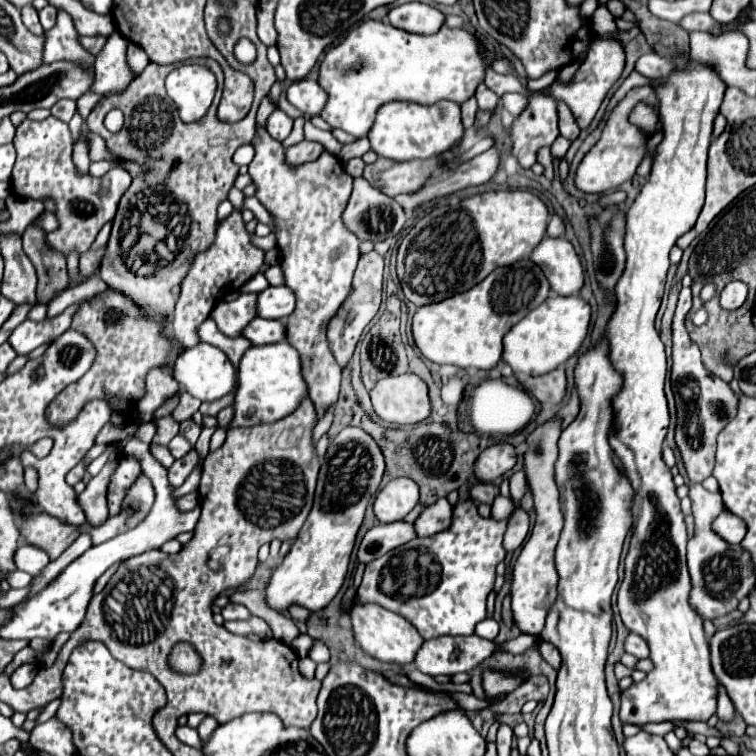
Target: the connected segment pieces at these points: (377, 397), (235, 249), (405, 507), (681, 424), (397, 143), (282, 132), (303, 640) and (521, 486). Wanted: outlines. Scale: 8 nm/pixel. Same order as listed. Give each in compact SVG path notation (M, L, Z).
M400 373L380 379L370 389L374 413L386 423L414 425L430 415L426 383L414 373Z
M232 211L226 219L218 223L214 243L204 253L198 253L192 259L192 265L180 285L180 297L174 311L174 337L182 347L192 347L194 343L200 343L196 333L198 325L208 319L210 311L218 305L218 301L224 299L224 295L228 295L230 291L238 291L248 279L252 279L260 271L262 255L264 251L256 249L250 243L250 235L246 233L242 215L238 211Z
M398 477L386 483L374 499L374 515L380 523L404 519L418 503L418 485L412 479Z
M682 287L678 307L674 313L672 321L672 391L676 397L676 409L678 409L678 423L676 423L676 433L674 441L680 451L680 457L684 461L686 473L690 483L700 483L704 481L714 467L714 453L716 453L716 435L720 429L734 419L736 409L738 409L738 397L732 393L730 385L724 383L722 379L714 377L700 361L700 349L692 343L688 337L688 331L684 327L686 313L690 311L692 305L692 295L690 287Z
M388 101L378 113L372 129L368 131L368 139L378 157L394 159L394 161L410 161L410 159L428 159L434 155L442 155L452 149L464 135L464 127L460 121L460 105L454 101L438 101L434 105L420 105L410 101Z
M276 109L276 111L268 117L268 121L266 121L266 131L268 131L274 139L284 141L284 139L290 135L290 131L292 131L292 123L294 123L294 121L292 121L284 111Z
M300 634L298 638L291 643L293 651L299 658L305 658L313 645L313 639L307 634Z
M516 471L512 477L510 477L510 495L512 495L512 499L516 501L516 503L520 503L520 499L522 499L522 495L526 493L526 475L524 475L524 471Z

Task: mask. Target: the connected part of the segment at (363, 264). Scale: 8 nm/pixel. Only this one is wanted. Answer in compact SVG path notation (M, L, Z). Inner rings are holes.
M376 251L364 253L360 255L358 261L358 269L354 271L354 279L352 279L352 289L346 297L346 301L340 305L340 309L336 311L336 315L330 319L328 323L328 345L332 355L336 357L338 365L344 369L354 353L354 347L364 331L364 327L374 319L374 315L380 309L380 301L382 301L382 269L384 269L384 257L378 255Z

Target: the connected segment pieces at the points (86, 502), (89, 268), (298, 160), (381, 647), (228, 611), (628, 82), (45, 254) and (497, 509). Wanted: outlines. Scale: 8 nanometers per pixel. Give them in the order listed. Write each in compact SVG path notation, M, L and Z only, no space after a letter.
M112 453L104 465L104 469L92 477L86 485L86 489L78 495L80 505L86 513L86 519L92 527L102 525L108 519L108 507L106 507L106 493L108 493L108 483L112 479L112 473L116 471L118 463L120 463L122 455L120 453Z
M100 247L98 251L86 251L86 253L82 253L82 257L80 257L80 273L84 277L94 275L100 269L100 265L102 265L104 253L106 253L106 247Z
M302 141L298 145L292 145L286 149L286 163L292 165L292 167L298 167L298 165L304 165L308 161L314 161L318 159L318 155L322 153L322 145L320 143L314 143L314 141Z
M358 599L352 605L350 611L352 619L352 631L356 643L372 657L386 661L386 663L396 663L396 665L408 665L414 659L414 651L424 643L424 639L418 635L412 623L408 623L402 615L388 611L376 603L360 603Z
M228 603L224 609L222 609L222 617L224 619L248 619L250 613L244 605L236 605L236 603Z
M633 71L623 82L623 84L620 86L620 88L614 93L614 95L611 97L610 102L606 108L605 113L607 113L609 110L611 111L614 106L626 95L626 93L636 87L636 86L643 86L643 85L649 85L650 80L644 76L642 76L637 71Z
M34 223L26 227L22 241L24 253L38 271L38 303L48 305L56 295L68 289L66 257L46 245L46 231Z
M498 495L498 497L494 499L494 503L492 503L492 517L494 517L496 521L508 519L508 515L512 515L512 511L514 511L514 505L512 505L510 499L506 499L506 497L502 497L502 495Z

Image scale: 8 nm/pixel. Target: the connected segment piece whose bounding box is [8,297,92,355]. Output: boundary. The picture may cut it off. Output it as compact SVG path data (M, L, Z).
M86 297L86 299L80 299L76 301L74 305L66 307L64 313L60 313L58 317L54 319L46 319L46 321L30 321L26 319L24 323L20 323L12 335L8 337L8 343L12 345L12 349L18 353L18 355L28 355L30 351L34 351L36 347L40 347L42 343L46 341L52 341L56 339L58 335L62 335L64 331L70 329L70 323L72 323L72 317L76 315L78 307L86 301L92 301L92 297Z

